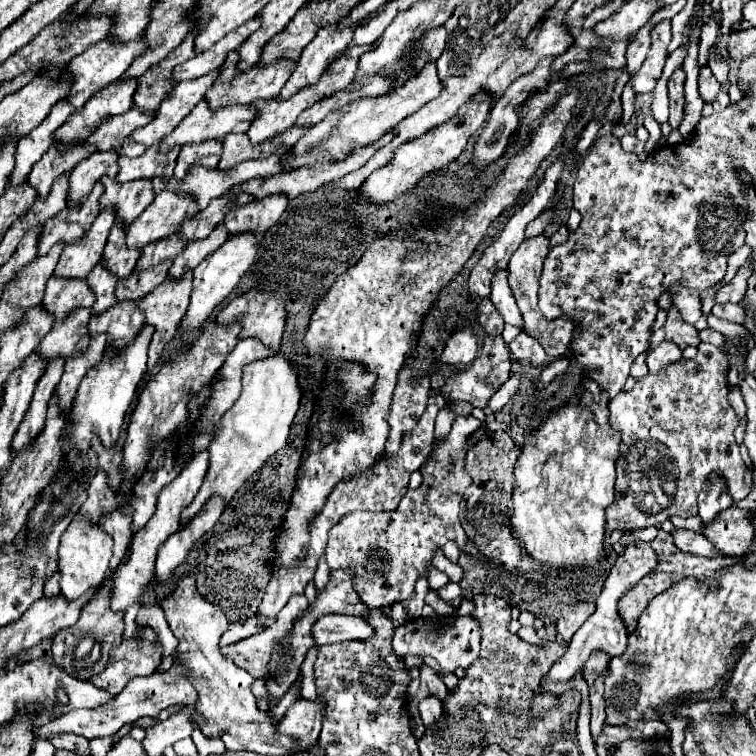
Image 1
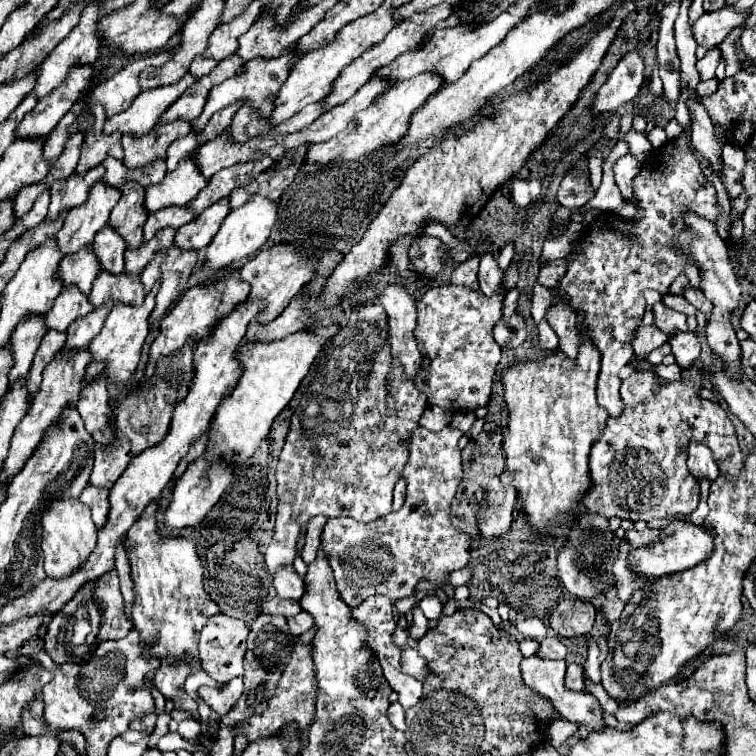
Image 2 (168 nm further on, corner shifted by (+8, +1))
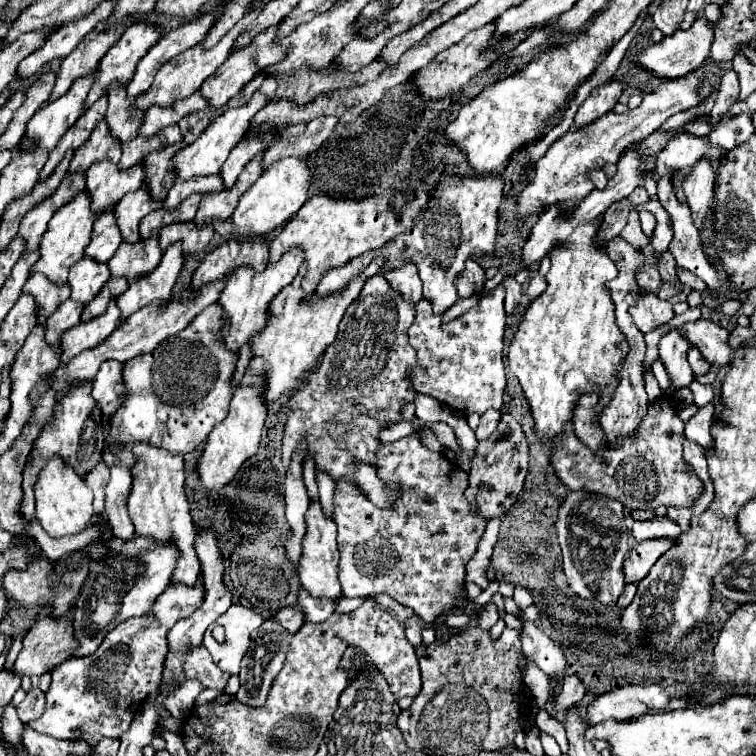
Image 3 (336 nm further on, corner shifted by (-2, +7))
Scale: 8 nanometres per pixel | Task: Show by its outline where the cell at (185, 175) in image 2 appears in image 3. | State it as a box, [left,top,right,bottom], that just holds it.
[173,91,267,181]

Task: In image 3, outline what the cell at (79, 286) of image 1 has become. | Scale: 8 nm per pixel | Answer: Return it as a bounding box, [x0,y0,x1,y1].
[85,207,123,263]

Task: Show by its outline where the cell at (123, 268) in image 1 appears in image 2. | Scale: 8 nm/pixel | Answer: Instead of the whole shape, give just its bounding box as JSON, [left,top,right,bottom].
[109,183,147,249]

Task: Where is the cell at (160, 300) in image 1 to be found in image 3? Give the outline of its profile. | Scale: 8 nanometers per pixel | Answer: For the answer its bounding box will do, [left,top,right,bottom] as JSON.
[161,223,213,255]

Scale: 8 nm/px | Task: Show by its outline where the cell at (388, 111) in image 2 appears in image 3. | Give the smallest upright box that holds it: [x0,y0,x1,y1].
[415,21,533,101]

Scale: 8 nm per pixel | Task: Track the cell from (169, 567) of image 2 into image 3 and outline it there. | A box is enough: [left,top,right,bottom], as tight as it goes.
[127,443,201,585]

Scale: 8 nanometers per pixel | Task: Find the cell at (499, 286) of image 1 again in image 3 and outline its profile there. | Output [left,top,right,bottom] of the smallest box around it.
[315,165,503,315]

